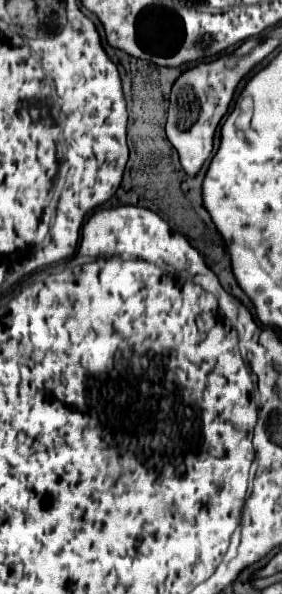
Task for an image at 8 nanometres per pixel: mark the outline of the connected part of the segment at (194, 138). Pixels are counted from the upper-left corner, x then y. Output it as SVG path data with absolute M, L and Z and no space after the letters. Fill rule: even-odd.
M249 39L241 47L237 47L231 55L221 55L219 59L209 61L209 63L197 63L185 69L173 83L165 131L167 131L167 139L179 153L183 169L189 175L195 175L201 169L201 165L211 157L215 129L221 117L227 113L227 107L233 99L235 87L239 85L241 77L245 77L255 67L255 63L261 63L265 59L265 57L251 57L253 49L259 43L261 39L257 41Z

